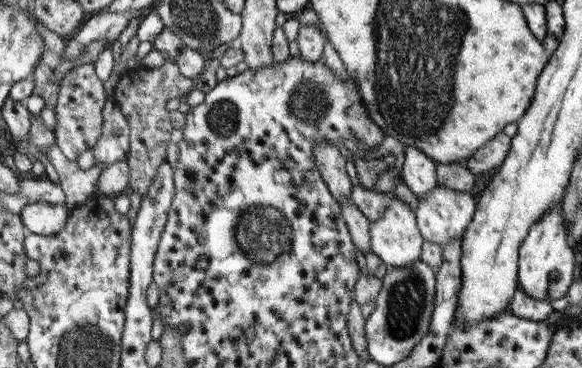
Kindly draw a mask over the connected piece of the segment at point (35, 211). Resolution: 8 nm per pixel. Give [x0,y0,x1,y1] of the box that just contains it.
[20,202,70,236]

